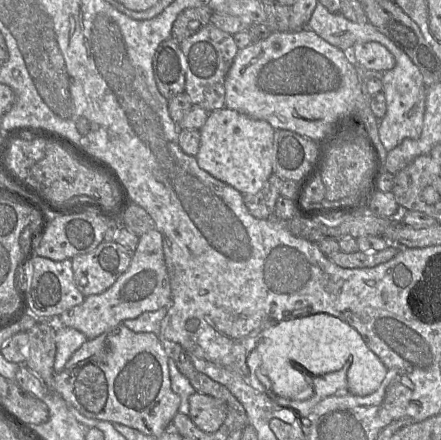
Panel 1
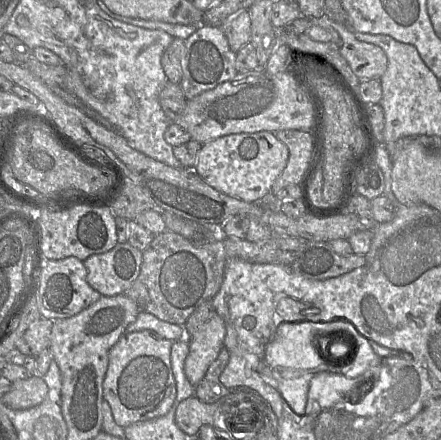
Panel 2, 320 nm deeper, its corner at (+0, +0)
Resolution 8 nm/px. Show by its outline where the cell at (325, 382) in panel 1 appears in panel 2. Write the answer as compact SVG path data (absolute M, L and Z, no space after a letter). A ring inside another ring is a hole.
M347 320L281 323L271 341L266 345L263 364L270 370L271 377L277 381L277 390L283 399L298 415L305 412L309 383L314 375L320 372L338 373L355 381L355 376L346 376L346 374L353 374L360 370L363 373L363 370L368 370L371 367L373 367L372 371L377 371L377 357L370 350L369 340L361 335L355 326ZM319 332L321 332L321 336L316 336ZM352 336L355 339L355 352L357 354L353 370L344 361L337 361L336 352L327 352L332 340L352 340Z

